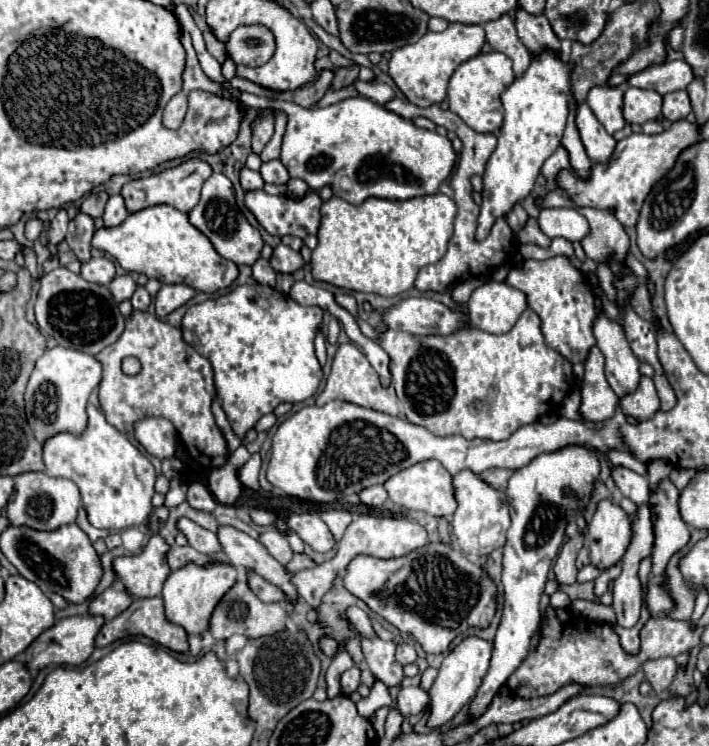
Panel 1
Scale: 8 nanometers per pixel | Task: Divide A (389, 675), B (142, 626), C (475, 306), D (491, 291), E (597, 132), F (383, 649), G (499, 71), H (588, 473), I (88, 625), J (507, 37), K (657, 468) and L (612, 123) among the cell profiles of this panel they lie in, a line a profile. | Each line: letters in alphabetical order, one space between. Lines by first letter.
A F
B
C D
E
G
H
I
J
K
L

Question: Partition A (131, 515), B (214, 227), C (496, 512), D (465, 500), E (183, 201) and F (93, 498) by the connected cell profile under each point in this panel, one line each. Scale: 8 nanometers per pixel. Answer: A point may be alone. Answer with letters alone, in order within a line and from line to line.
A F
B
C D
E

